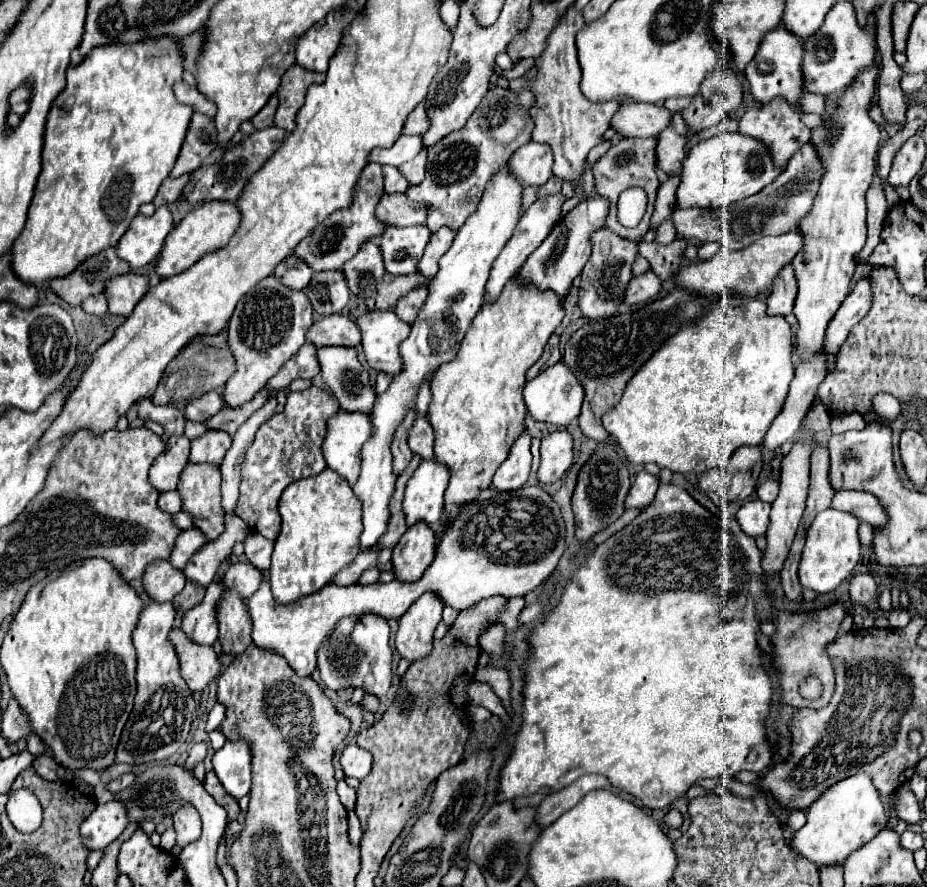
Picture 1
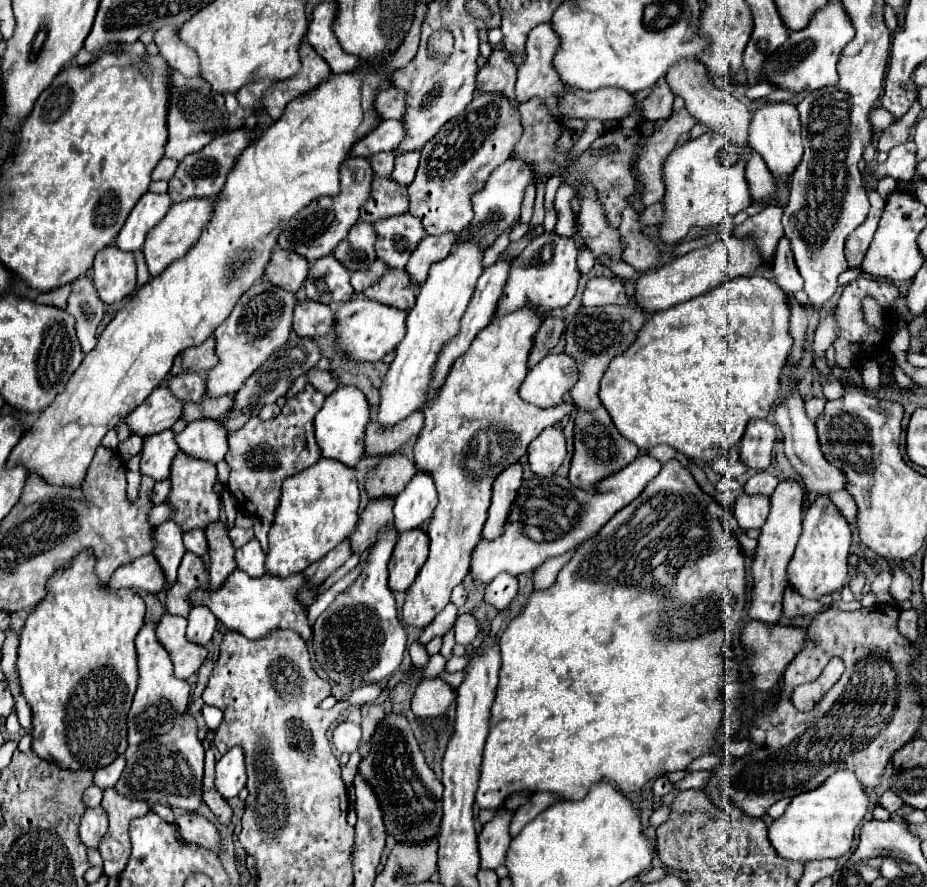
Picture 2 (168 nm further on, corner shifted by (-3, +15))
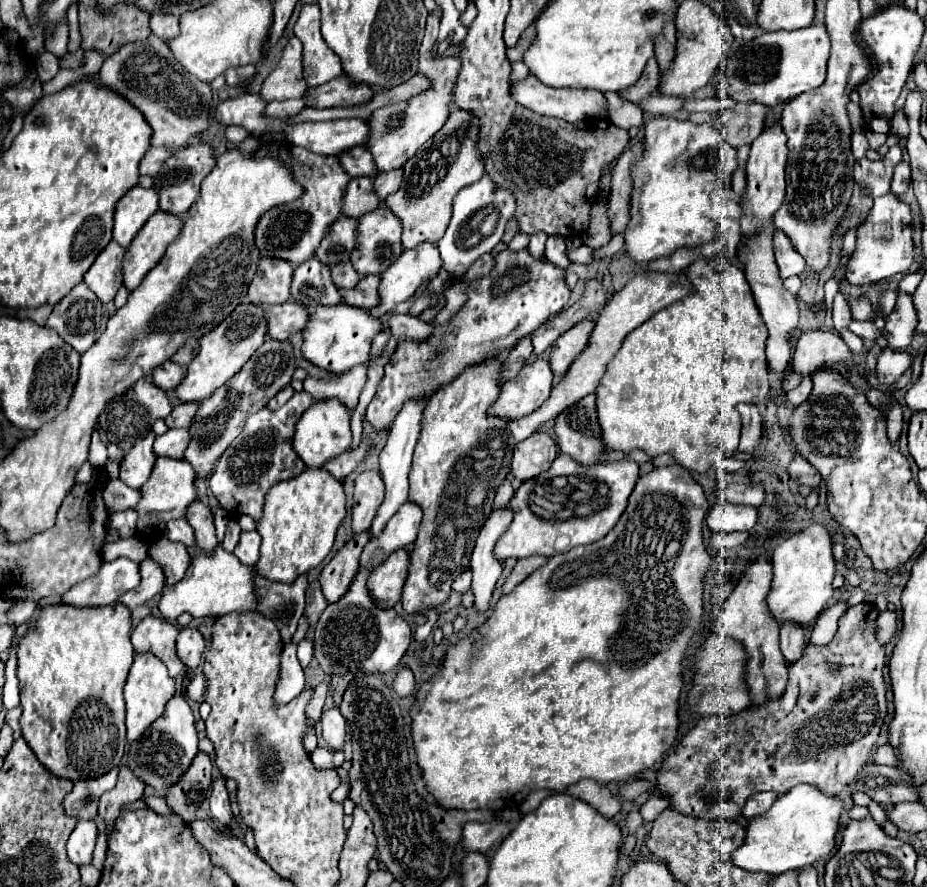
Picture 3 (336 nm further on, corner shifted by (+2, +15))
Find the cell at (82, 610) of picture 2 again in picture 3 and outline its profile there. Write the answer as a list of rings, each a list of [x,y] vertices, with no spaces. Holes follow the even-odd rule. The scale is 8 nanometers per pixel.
[[[66,603],[40,607],[40,615],[32,621],[18,645],[18,679],[22,703],[22,737],[40,759],[40,763],[64,779],[94,779],[118,767],[124,755],[124,683],[134,661],[130,643],[132,619],[126,605],[86,607],[78,609]]]

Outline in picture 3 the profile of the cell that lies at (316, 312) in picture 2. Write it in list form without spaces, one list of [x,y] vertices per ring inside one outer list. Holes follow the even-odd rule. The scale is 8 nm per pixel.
[[[286,301],[282,305],[266,307],[264,315],[268,321],[270,337],[278,341],[286,341],[294,333],[302,331],[306,327],[306,321],[310,319],[308,309],[304,305],[298,305],[296,301]]]

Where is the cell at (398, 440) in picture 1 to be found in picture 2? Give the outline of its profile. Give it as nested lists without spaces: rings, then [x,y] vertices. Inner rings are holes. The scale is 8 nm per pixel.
[[[385,455],[381,461],[375,465],[371,473],[365,477],[365,493],[369,499],[379,499],[379,497],[397,497],[405,485],[411,481],[415,475],[415,463],[407,459],[405,455]]]

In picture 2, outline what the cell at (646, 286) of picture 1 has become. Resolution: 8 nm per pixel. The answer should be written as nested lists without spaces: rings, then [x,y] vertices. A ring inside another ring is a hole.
[[[593,277],[589,279],[581,307],[603,307],[603,305],[625,305],[625,285],[615,277]]]

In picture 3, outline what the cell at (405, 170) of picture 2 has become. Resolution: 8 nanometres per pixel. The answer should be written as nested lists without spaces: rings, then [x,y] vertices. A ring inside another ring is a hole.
[[[392,169],[390,173],[378,173],[374,177],[374,189],[380,199],[388,197],[390,193],[396,193],[402,185],[402,169]]]

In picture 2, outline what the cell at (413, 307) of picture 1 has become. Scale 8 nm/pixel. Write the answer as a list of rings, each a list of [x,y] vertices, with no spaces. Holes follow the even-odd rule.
[[[389,269],[381,279],[367,287],[363,295],[395,309],[411,309],[411,305],[415,305],[415,285],[405,271],[399,269]]]

